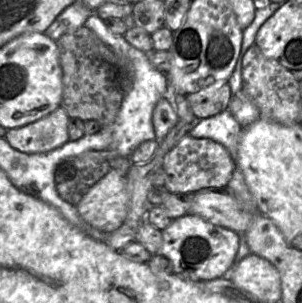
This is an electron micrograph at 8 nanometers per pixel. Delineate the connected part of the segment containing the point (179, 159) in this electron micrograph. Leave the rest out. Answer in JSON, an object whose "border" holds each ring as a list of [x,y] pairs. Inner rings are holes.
{"border":[[[186,134],[166,155],[165,187],[170,193],[196,193],[208,188],[226,188],[232,178],[234,161],[228,150],[210,138],[195,138]]]}

